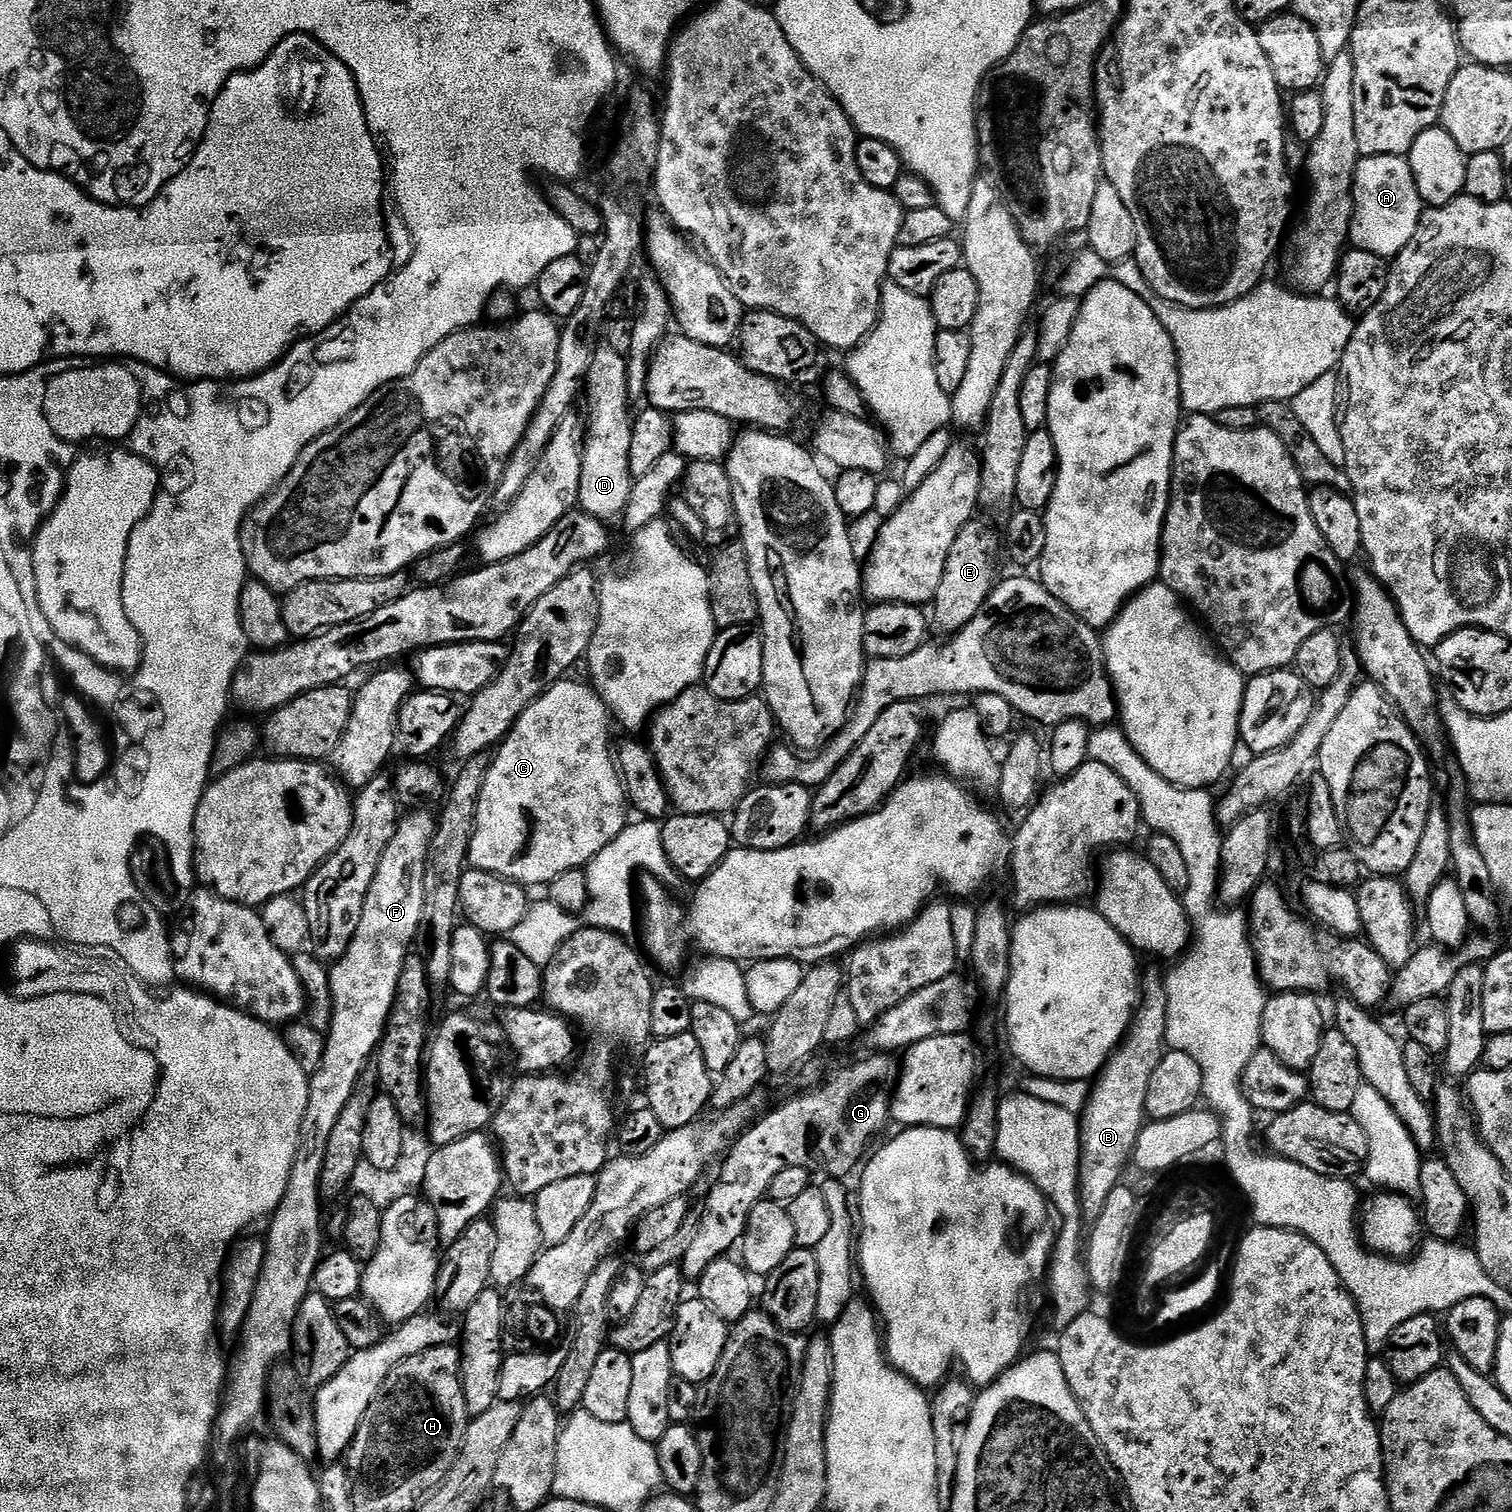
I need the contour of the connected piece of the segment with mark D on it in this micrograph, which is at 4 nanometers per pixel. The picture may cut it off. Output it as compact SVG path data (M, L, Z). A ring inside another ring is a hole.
M600 346L596 349L586 379L588 412L584 425L582 482L578 490L579 511L605 522L619 521L630 502L634 483L630 474L630 434L634 419L628 399L628 362L623 351Z

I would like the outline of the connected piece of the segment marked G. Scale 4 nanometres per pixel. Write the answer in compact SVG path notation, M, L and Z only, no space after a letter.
M886 1052L868 1055L872 1056L838 1069L813 1092L778 1105L773 1112L766 1113L760 1121L757 1119L735 1137L723 1157L720 1177L709 1190L704 1209L699 1209L698 1234L694 1234L694 1242L682 1261L689 1281L699 1281L710 1262L725 1259L731 1253L728 1251L743 1241L750 1210L768 1196L770 1182L774 1182L774 1177L786 1170L786 1166L808 1168L812 1164L821 1164L832 1178L845 1178L861 1167L869 1151L868 1143L890 1124L892 1094L902 1067L895 1055Z

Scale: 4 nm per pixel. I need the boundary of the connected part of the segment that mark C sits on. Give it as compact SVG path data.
M565 678L557 684L553 684L543 694L529 706L518 718L515 726L508 731L502 743L495 749L491 757L488 773L482 782L482 790L478 798L478 814L476 815L476 825L474 834L470 842L468 851L468 864L478 870L486 870L495 876L501 876L507 880L513 880L515 884L533 886L540 884L546 886L558 874L566 874L566 870L575 868L584 868L596 856L601 855L622 834L622 830L629 823L630 805L628 802L628 793L624 786L624 781L620 779L620 769L616 767L614 759L613 741L608 741L608 720L610 724L610 713L604 704L604 699L596 693L596 689L587 683L579 684L573 678Z

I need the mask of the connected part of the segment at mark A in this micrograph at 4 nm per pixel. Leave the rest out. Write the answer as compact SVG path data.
M1365 156L1356 164L1356 177L1352 183L1352 222L1350 240L1362 250L1370 250L1370 254L1378 254L1385 258L1394 258L1414 238L1414 230L1418 230L1418 222L1422 211L1422 201L1418 194L1418 186L1414 182L1412 167L1403 156Z

